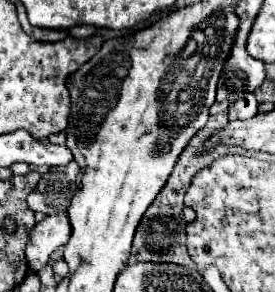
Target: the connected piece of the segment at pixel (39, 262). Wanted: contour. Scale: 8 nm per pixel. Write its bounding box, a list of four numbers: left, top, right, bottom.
[25,214,71,272]

